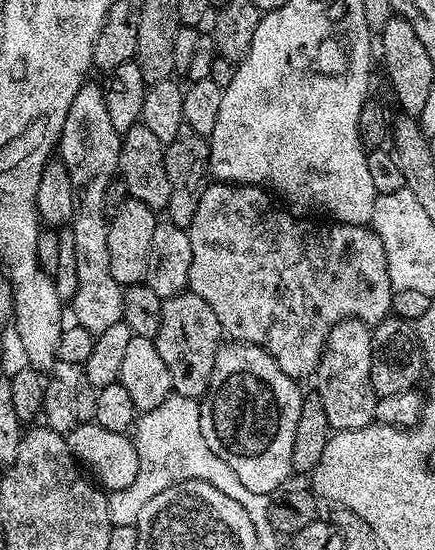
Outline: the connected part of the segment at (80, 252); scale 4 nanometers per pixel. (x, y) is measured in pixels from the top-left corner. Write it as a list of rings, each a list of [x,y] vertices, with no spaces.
[[[86,83],[75,95],[59,138],[59,160],[67,167],[75,187],[72,226],[75,231],[75,254],[78,264],[78,290],[71,300],[72,320],[95,335],[115,327],[121,320],[123,287],[111,275],[107,256],[107,218],[103,208],[105,188],[118,172],[122,134],[115,131],[107,116],[105,91],[100,84]]]

